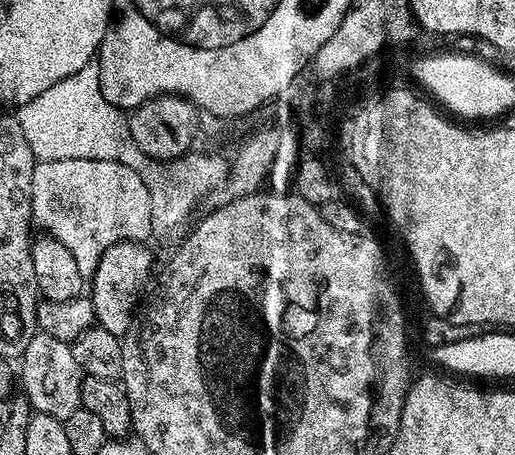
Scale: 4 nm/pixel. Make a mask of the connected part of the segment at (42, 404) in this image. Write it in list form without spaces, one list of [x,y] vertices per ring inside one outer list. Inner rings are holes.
[[[39,331],[30,339],[23,357],[18,361],[18,381],[22,386],[23,396],[28,398],[33,410],[62,422],[82,408],[80,395],[84,376],[86,375],[74,359],[69,342],[59,341],[54,339],[54,335]]]

